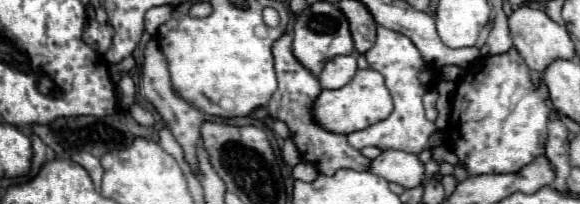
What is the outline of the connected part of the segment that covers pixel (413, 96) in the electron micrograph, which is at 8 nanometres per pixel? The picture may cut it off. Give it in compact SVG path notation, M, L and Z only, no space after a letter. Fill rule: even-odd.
M377 26L377 40L373 48L365 52L365 58L369 62L369 68L385 76L385 84L393 96L395 108L387 120L349 134L347 136L349 144L359 150L365 146L377 146L379 150L403 150L403 152L419 154L423 148L429 146L429 136L437 130L435 124L425 118L425 110L421 102L423 94L437 82L435 72L427 64L423 64L419 50L407 36L401 36L383 26Z

